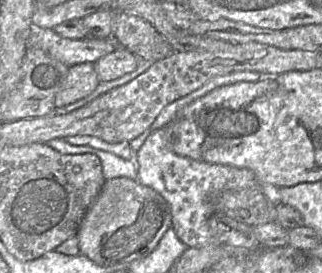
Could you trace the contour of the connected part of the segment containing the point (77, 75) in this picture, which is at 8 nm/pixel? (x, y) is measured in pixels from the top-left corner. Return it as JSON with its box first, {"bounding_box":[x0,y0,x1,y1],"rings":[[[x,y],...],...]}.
{"bounding_box":[55,62,99,108],"rings":[[[85,62],[70,66],[65,83],[55,96],[56,108],[86,97],[95,90],[99,83],[94,63]]]}

